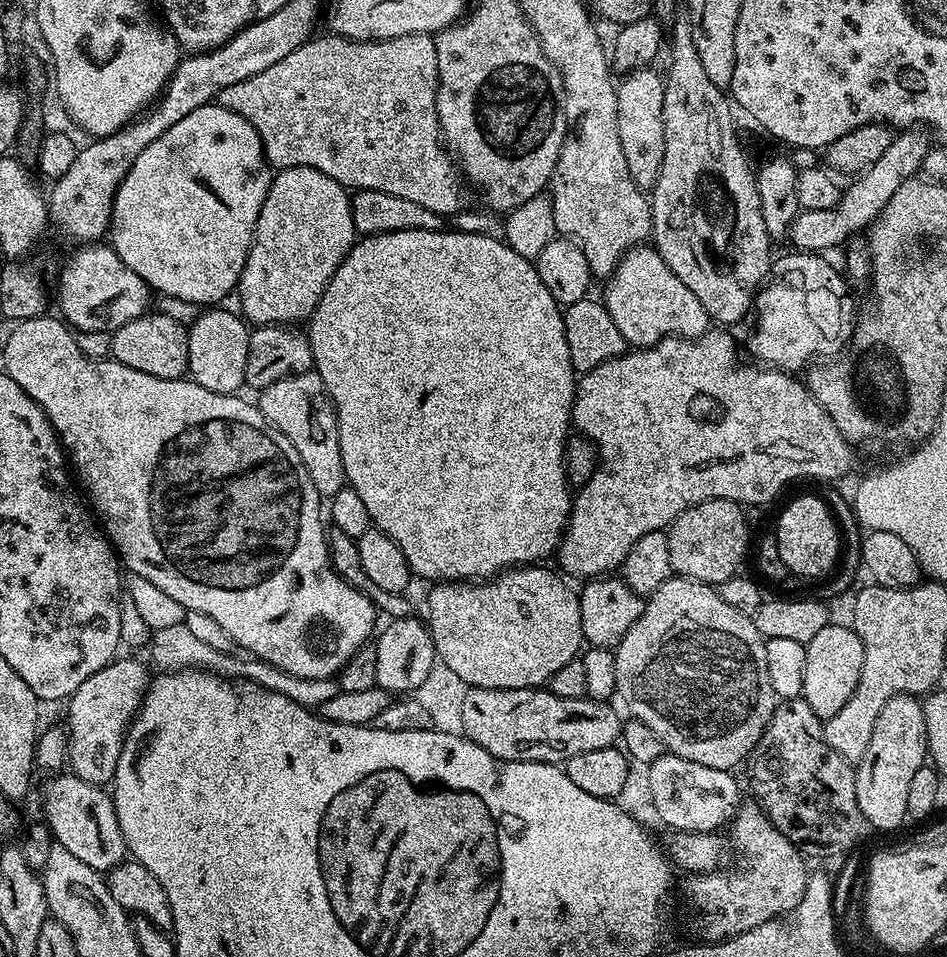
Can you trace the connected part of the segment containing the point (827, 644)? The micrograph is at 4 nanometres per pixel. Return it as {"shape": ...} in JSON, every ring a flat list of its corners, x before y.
{"shape":[[829,622,825,628,818,630,818,634,814,634,814,638,810,638,806,646,806,678,802,682,802,698,810,706,810,710,820,716,821,721,834,718,834,714,838,714,838,710,842,710,842,706,850,702,850,694,854,694,861,674,862,638,858,638,858,634,851,627]]}

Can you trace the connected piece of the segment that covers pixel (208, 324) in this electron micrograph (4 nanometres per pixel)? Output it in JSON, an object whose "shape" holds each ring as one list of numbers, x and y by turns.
{"shape":[[212,306,197,318,193,324,187,325,188,329,188,371,187,375,198,386,206,386,206,390,231,396,239,393,245,387,244,375,246,374,246,354,248,353,249,325,239,311,224,308,228,306]]}

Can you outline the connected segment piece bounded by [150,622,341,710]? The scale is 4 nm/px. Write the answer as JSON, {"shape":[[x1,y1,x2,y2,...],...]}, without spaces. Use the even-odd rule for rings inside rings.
{"shape":[[187,622,178,626,165,626,163,630,152,632,151,650,153,662,165,673,179,672,182,668,202,668,206,672,214,672,216,675,225,678,249,680,266,690,274,690,310,710,330,702,330,698,334,698,334,694,338,694,341,691,340,685,335,679,298,678,280,668,275,668,274,665,268,664,265,660,244,658,248,660,240,661,238,657,232,656,233,654,214,649,213,646,208,646,201,639,196,638]]}

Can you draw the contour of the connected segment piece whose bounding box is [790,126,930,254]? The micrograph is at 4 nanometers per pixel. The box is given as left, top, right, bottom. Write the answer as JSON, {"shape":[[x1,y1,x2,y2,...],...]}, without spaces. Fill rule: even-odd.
{"shape":[[923,127,905,128,899,134,893,135,890,146,882,153,882,158,874,162,867,172,853,179,849,188,840,193,840,200,830,210,801,210,794,218,790,229,790,240,801,252,828,254,831,248,839,249,849,237,863,233,873,220,880,216,880,211,894,198,894,190,902,186,902,182,913,179,921,171,923,159,930,151,929,133]]}

